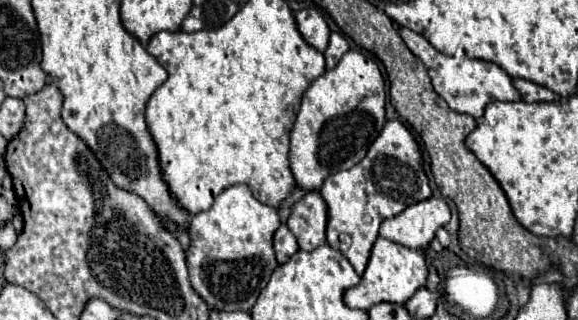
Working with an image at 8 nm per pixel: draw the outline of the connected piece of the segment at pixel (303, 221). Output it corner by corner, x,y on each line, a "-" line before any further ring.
311,191
301,201
297,201
291,209
291,215
287,217
287,227
303,251
313,251
325,243
325,225
327,205
319,191

